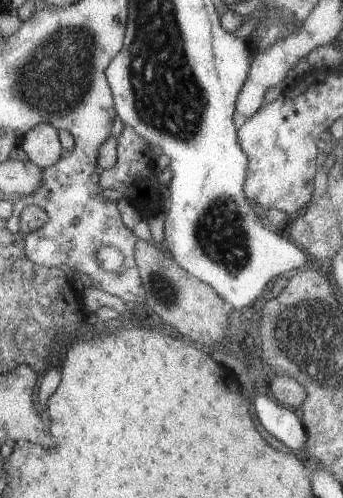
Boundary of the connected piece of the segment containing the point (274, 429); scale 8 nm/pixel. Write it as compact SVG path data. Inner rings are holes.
M255 390L253 396L258 420L262 422L262 426L270 434L274 434L282 444L286 444L288 448L297 450L299 454L302 454L307 434L299 412L280 404L278 400L276 402L272 401L264 394L256 396Z

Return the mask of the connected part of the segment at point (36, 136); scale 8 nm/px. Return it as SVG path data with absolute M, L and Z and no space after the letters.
M38 123L24 132L20 138L30 161L41 169L56 164L64 154L59 131L50 123Z

